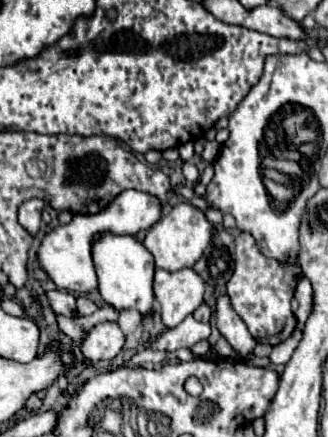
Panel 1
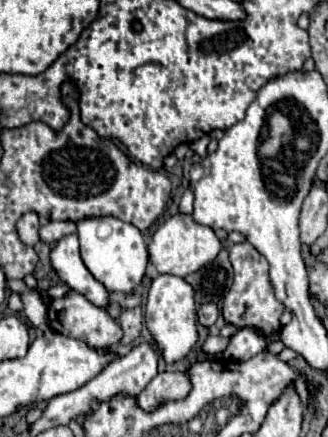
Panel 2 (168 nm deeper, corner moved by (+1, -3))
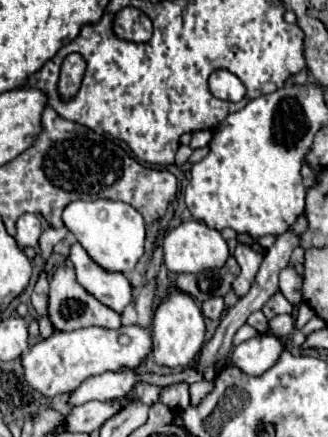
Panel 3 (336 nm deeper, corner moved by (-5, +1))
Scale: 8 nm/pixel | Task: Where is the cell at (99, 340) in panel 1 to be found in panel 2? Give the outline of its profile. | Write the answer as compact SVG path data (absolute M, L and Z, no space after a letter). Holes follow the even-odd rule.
M69 290L63 298L53 298L47 308L47 318L49 318L49 326L55 332L69 336L69 338L85 338L85 342L89 342L89 346L93 348L111 348L119 344L123 336L121 326L107 314L107 310L93 306L89 300L85 300L75 290Z

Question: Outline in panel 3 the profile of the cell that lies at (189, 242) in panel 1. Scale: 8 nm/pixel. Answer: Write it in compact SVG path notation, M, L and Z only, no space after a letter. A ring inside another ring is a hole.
M187 220L173 228L163 240L163 262L171 272L201 272L211 268L221 268L229 258L227 242L223 240L221 232L207 228L203 222Z

